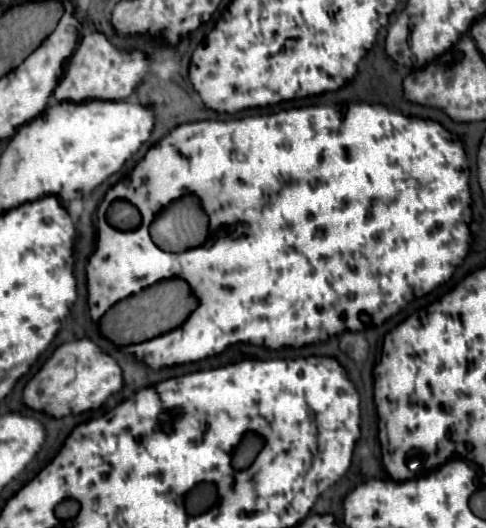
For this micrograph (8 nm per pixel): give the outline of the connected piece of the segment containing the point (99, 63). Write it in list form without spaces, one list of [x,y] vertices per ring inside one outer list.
[[[89,33],[79,43],[73,55],[67,59],[67,69],[63,79],[57,83],[53,97],[57,101],[73,101],[73,103],[85,103],[85,101],[123,101],[125,97],[131,97],[135,87],[139,85],[141,77],[147,71],[147,57],[141,51],[133,53],[121,53],[117,51],[101,33]]]

